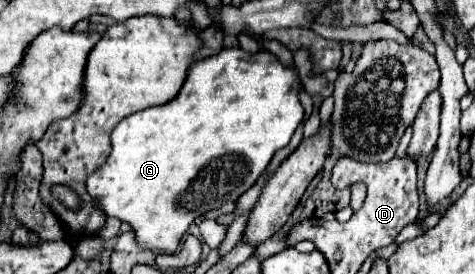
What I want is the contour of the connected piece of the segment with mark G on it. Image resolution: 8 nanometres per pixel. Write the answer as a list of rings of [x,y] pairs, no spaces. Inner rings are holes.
[[[229,47],[213,57],[195,61],[175,99],[137,111],[113,129],[109,159],[101,171],[89,175],[87,191],[105,213],[133,227],[141,247],[173,253],[195,217],[219,209],[225,203],[235,203],[255,185],[273,155],[291,141],[305,117],[305,109],[299,101],[301,87],[299,69],[295,65],[283,65],[273,53],[263,49],[247,53],[241,47]]]

